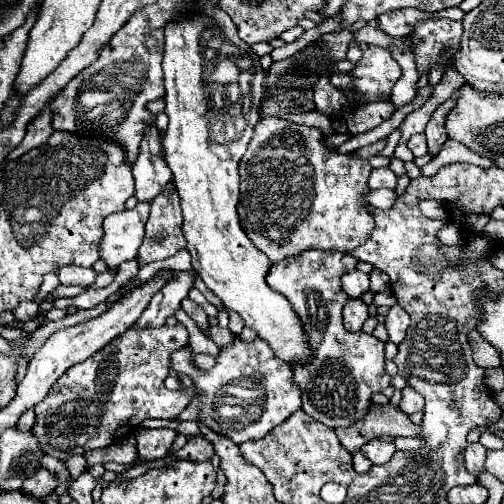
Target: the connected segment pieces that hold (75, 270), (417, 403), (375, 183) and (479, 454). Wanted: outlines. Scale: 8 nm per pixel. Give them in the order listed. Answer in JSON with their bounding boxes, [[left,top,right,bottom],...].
[[60,266,98,286],[400,386,422,414],[370,168,396,190],[464,442,488,478]]

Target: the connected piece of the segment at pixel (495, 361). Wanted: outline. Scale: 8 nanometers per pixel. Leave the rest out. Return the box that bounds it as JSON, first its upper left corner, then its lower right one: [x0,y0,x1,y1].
[468,330,500,368]

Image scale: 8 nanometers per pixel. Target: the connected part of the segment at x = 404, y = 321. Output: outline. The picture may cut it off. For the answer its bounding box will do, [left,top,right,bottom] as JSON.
[386,304,410,344]

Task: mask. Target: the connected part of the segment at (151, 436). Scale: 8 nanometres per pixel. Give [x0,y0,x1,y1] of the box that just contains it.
[136,428,178,462]

